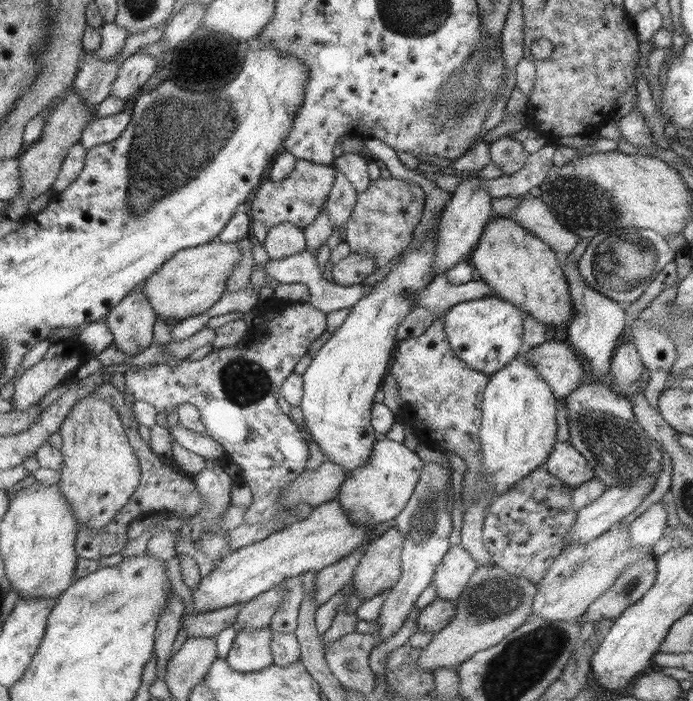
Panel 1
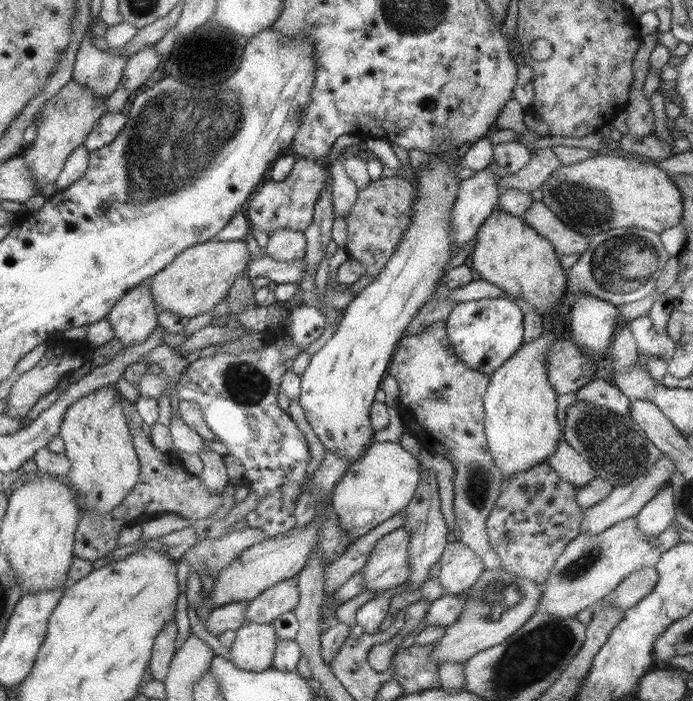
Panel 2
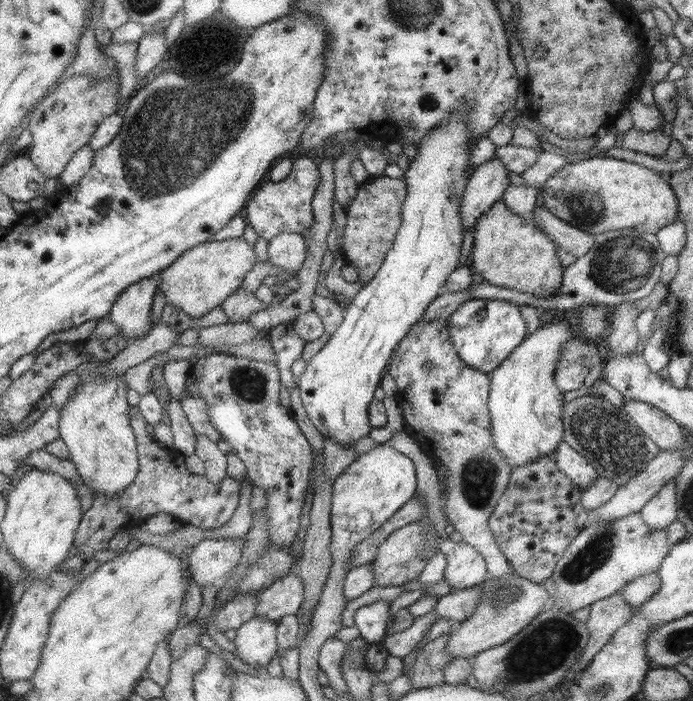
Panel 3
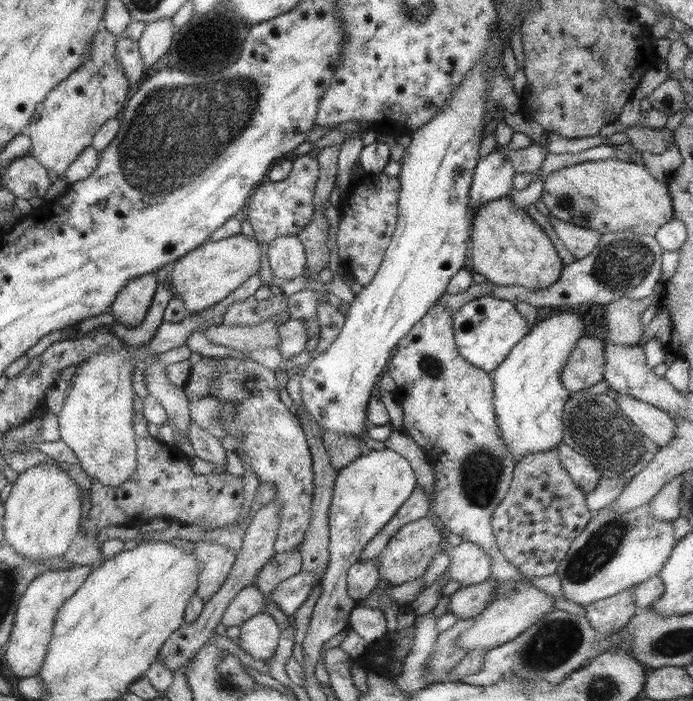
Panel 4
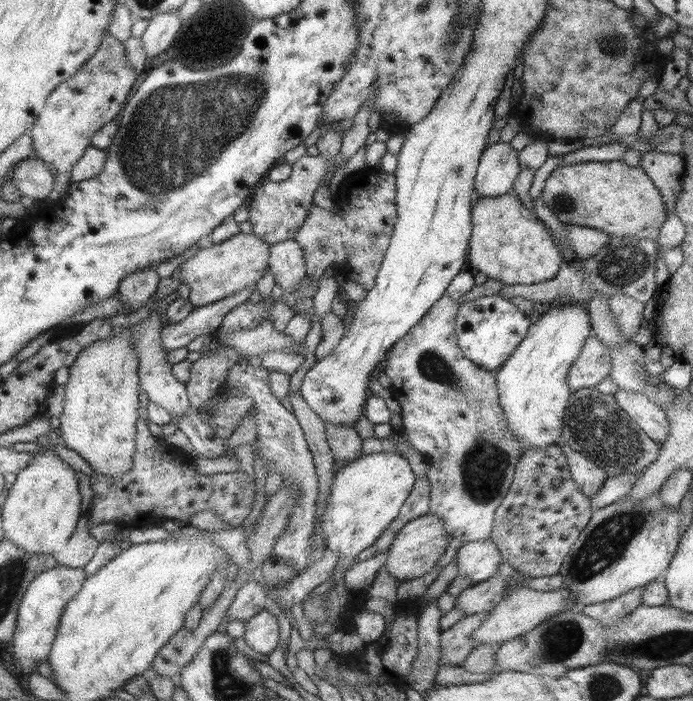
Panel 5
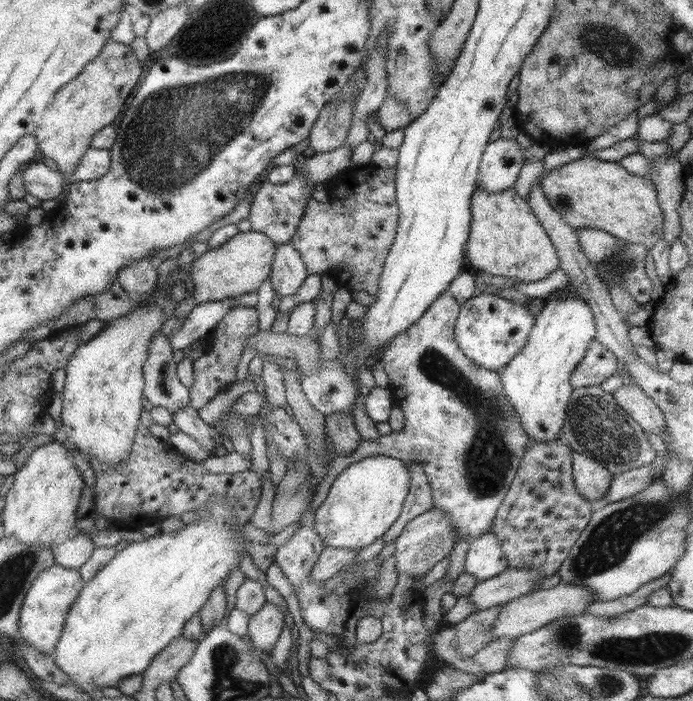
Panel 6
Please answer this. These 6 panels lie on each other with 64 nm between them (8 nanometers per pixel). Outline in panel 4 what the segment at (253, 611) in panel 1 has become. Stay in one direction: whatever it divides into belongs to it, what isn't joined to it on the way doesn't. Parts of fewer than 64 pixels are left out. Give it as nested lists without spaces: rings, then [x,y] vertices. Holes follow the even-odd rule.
[[[299,571],[285,580],[279,582],[267,598],[279,606],[279,610],[289,618],[295,614],[295,610],[307,600],[313,588],[313,574]]]

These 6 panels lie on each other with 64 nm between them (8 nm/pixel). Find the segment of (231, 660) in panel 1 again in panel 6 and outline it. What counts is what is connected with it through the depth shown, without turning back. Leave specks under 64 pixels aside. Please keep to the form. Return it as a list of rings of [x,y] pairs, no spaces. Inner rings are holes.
[[[265,602],[248,618],[246,637],[255,649],[271,651],[283,625],[283,616],[278,607],[272,602]]]

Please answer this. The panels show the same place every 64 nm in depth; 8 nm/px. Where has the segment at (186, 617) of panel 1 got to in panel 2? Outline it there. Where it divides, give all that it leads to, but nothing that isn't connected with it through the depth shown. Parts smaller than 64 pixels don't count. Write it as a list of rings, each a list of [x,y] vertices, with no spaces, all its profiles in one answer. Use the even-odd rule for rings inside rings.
[[[237,600],[218,606],[209,612],[209,616],[202,622],[207,632],[215,637],[225,630],[237,631],[242,626],[243,614],[249,600]]]

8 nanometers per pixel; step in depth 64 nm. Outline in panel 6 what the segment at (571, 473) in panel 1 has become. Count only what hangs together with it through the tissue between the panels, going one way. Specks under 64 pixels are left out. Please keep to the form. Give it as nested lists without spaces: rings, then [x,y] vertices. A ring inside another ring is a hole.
[[[571,451],[571,464],[577,492],[589,502],[603,499],[613,475],[599,462],[575,451]]]

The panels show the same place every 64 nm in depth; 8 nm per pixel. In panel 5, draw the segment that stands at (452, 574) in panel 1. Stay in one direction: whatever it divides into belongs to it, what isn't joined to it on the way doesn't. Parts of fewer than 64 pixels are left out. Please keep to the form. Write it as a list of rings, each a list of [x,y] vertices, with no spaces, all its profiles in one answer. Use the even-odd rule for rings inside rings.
[[[491,538],[462,542],[454,558],[457,574],[469,578],[471,584],[487,580],[497,572],[497,565],[504,562]]]

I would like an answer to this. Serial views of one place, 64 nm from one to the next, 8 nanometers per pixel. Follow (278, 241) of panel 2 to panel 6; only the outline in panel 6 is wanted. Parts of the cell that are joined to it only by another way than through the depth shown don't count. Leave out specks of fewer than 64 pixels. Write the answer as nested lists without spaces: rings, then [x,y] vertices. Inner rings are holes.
[[[291,243],[278,244],[268,275],[273,292],[280,298],[295,293],[308,276],[304,265]]]

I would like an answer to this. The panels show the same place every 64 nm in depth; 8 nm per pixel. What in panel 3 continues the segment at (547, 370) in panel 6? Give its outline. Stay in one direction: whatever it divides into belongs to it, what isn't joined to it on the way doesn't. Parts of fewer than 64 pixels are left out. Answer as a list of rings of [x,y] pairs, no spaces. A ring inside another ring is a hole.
[[[567,319],[553,320],[526,335],[505,360],[489,374],[487,408],[491,440],[509,466],[523,466],[537,456],[548,456],[562,441],[563,392],[555,386],[553,371],[561,345],[571,339]]]

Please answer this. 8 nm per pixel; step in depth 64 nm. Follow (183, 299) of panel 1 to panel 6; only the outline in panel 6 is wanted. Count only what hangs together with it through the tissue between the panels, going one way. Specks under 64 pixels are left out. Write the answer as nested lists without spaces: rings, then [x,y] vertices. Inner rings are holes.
[[[253,230],[239,231],[221,246],[206,249],[189,266],[189,277],[193,283],[191,294],[196,304],[220,301],[257,290],[270,274],[275,249],[275,242],[271,242],[265,234]]]

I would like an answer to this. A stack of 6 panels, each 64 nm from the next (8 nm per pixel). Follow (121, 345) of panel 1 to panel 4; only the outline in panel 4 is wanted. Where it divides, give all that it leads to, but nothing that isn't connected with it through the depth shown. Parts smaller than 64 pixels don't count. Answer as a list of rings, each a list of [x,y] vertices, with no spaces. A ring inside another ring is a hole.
[[[155,273],[145,274],[125,283],[109,308],[116,322],[127,328],[137,328],[151,304],[156,284]]]

